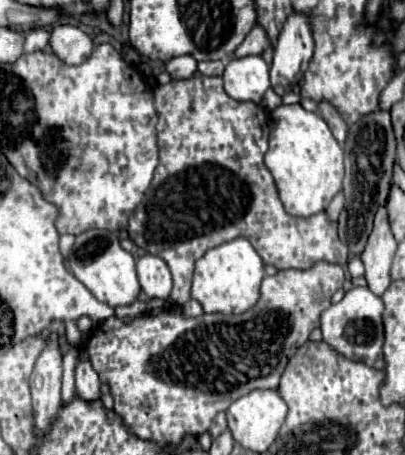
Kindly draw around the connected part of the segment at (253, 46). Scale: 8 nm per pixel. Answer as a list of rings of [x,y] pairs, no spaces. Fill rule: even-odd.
[[[256,24],[250,30],[250,34],[244,38],[244,42],[236,48],[234,56],[242,58],[242,56],[250,56],[250,54],[262,54],[268,46],[270,46],[270,40],[266,36],[266,30],[260,24]]]

